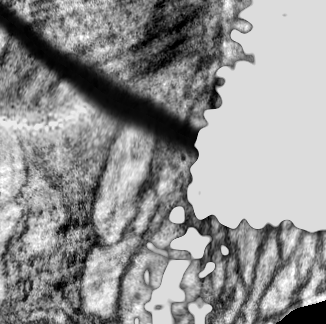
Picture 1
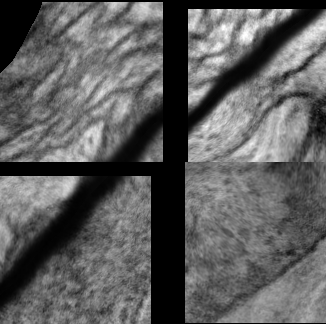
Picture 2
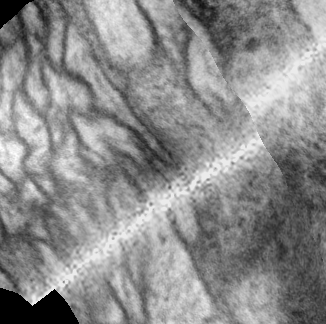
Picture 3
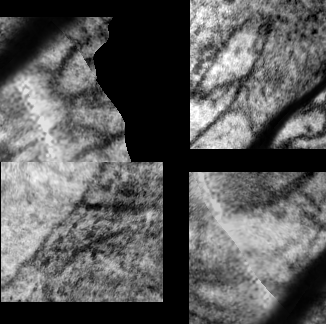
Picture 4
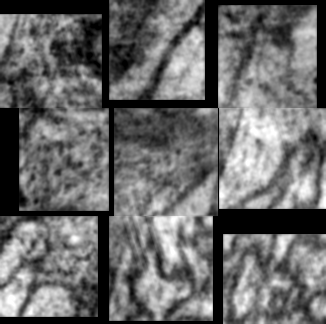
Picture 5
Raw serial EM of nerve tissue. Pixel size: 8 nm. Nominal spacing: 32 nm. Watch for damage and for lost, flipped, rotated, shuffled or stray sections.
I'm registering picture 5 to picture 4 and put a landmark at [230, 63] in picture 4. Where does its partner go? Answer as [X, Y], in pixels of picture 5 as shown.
[19, 247]

